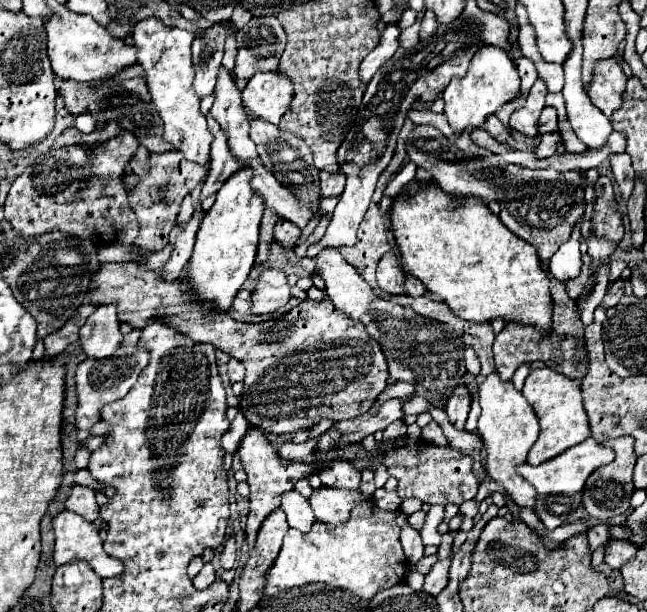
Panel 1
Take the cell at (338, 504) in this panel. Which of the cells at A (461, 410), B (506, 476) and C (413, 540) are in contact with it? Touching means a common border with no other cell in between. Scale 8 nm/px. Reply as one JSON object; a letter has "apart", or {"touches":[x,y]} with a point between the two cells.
{"A":"apart","B":"apart","C":"apart"}

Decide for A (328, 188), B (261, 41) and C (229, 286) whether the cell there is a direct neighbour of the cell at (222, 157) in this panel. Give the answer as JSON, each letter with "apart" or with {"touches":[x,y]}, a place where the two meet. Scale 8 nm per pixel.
{"A":"apart","B":"apart","C":{"touches":[228,179]}}

